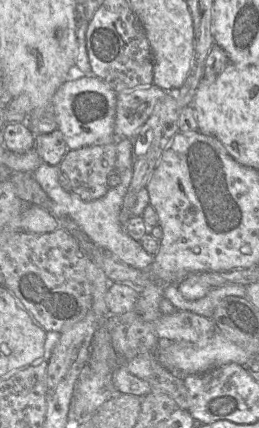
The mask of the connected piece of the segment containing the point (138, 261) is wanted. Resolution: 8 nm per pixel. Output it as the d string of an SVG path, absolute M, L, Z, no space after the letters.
M120 139L116 140L115 143L115 170L120 177L120 183L118 186L109 189L107 193L99 199L83 201L72 191L68 192L62 189L58 182L59 166L41 163L33 172L32 176L51 200L52 212L49 213L51 213L55 218L69 217L93 243L104 251L109 252L130 267L135 269L149 269L154 257L142 247L140 242L135 241L127 234L125 227L119 221L122 202L133 176L133 163L131 140Z

